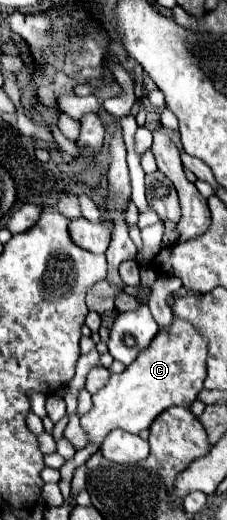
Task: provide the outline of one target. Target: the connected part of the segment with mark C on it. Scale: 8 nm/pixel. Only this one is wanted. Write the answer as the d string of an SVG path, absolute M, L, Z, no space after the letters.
M176 319L168 331L160 331L150 347L126 367L124 373L112 375L110 381L92 395L92 409L80 417L80 425L88 435L88 443L102 445L104 437L114 429L140 433L168 407L190 407L204 389L206 379L206 339L188 321Z

